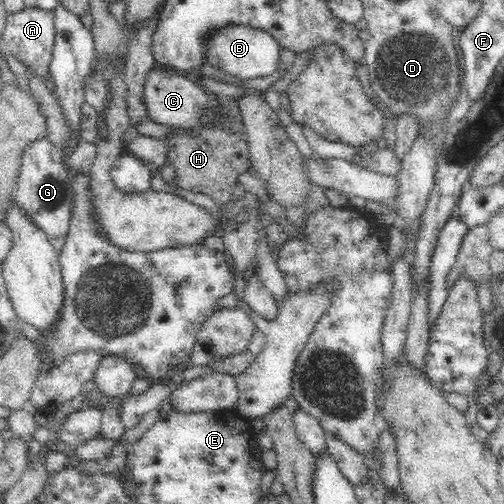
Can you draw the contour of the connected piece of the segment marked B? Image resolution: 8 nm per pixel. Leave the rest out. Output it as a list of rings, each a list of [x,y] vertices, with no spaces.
[[[246,25],[226,26],[209,36],[206,62],[238,79],[273,78],[280,54],[278,42],[268,32]]]

